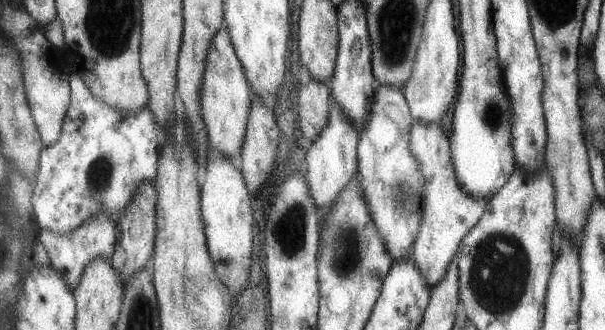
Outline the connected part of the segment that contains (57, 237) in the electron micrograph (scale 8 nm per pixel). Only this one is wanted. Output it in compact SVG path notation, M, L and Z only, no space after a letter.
M97 210L87 222L73 228L72 231L59 234L46 228L38 232L38 239L44 246L49 257L50 265L60 274L70 291L77 286L83 269L88 262L96 257L109 260L113 254L116 241L116 227L104 210Z

